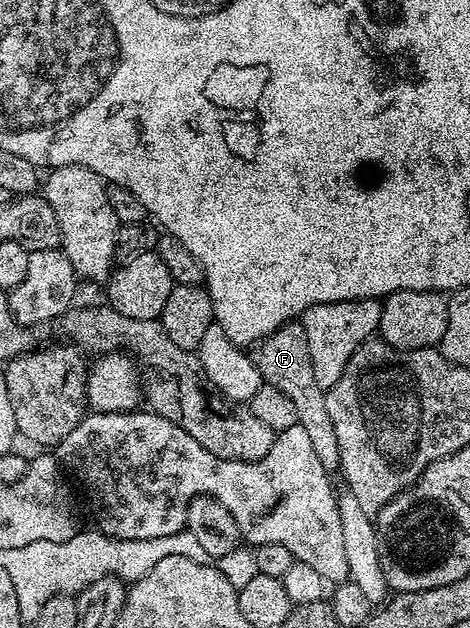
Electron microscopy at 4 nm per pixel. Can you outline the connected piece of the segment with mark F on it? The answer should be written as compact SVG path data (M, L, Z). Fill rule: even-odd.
M299 321L285 322L270 336L251 347L252 363L258 368L263 385L278 388L294 404L298 411L298 425L306 428L312 447L318 455L322 468L330 472L339 471L338 436L334 436L334 423L330 420L330 411L326 409L326 391L318 388L314 377L314 368L310 364L310 347L306 345L306 332Z

